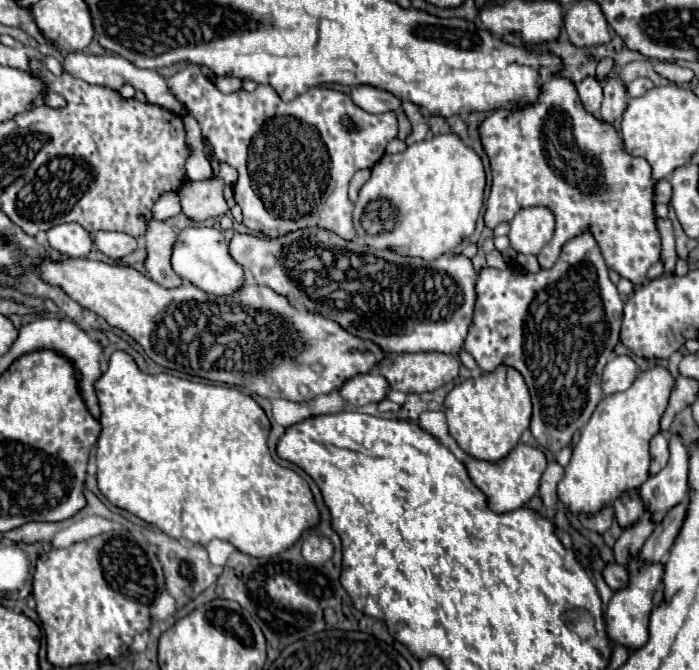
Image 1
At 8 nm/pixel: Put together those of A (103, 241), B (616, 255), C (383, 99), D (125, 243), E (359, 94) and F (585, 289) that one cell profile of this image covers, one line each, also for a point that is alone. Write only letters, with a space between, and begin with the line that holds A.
A D
B
C E
F

